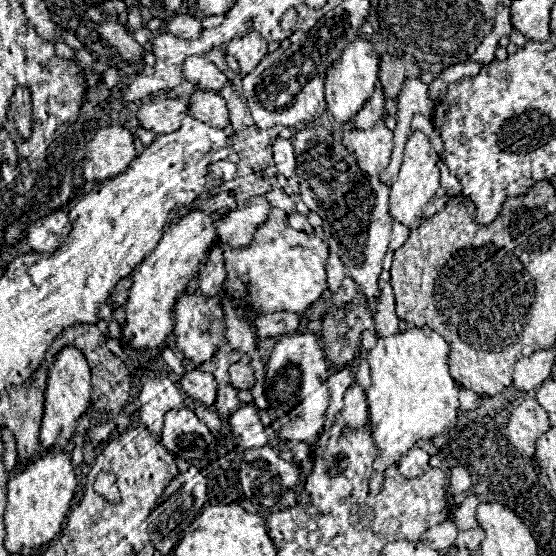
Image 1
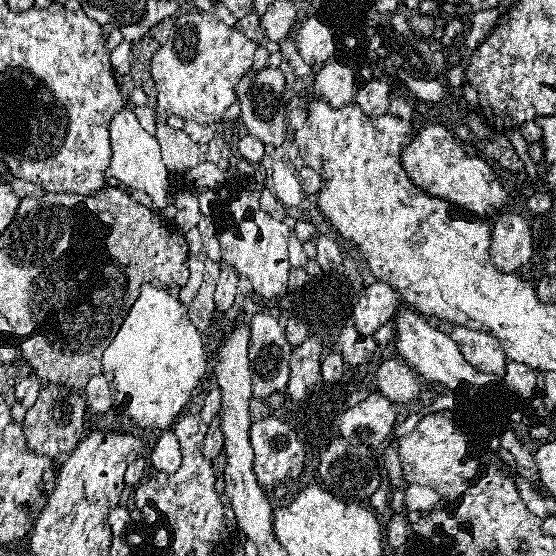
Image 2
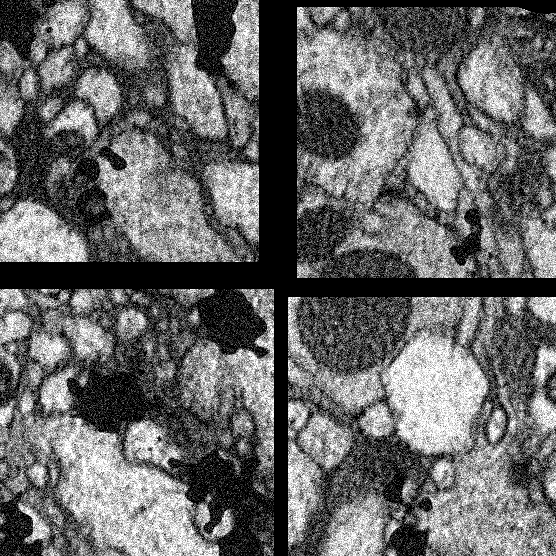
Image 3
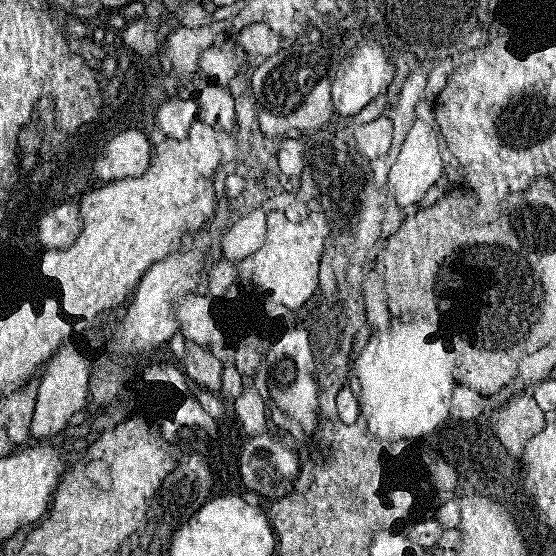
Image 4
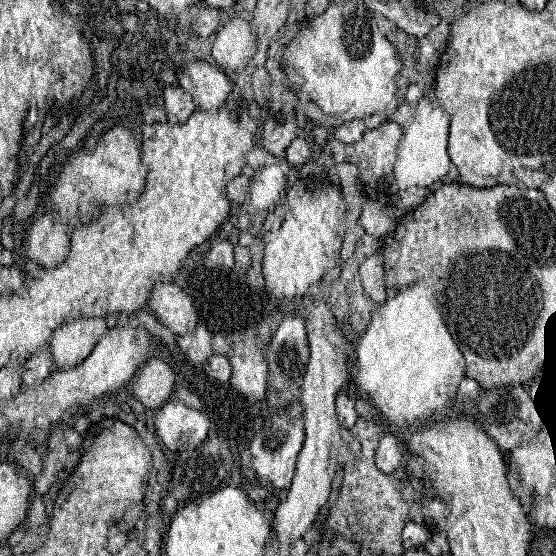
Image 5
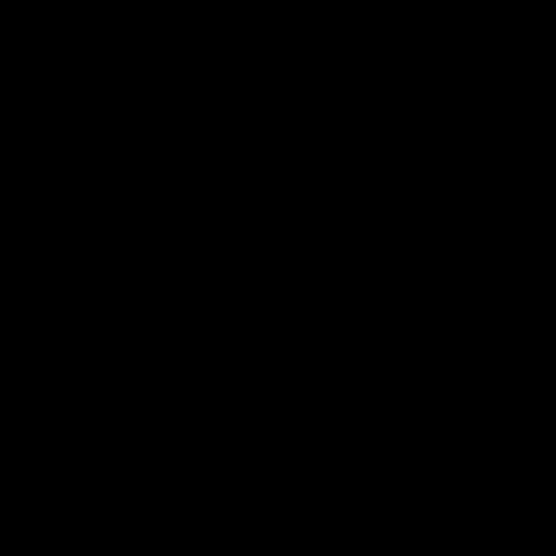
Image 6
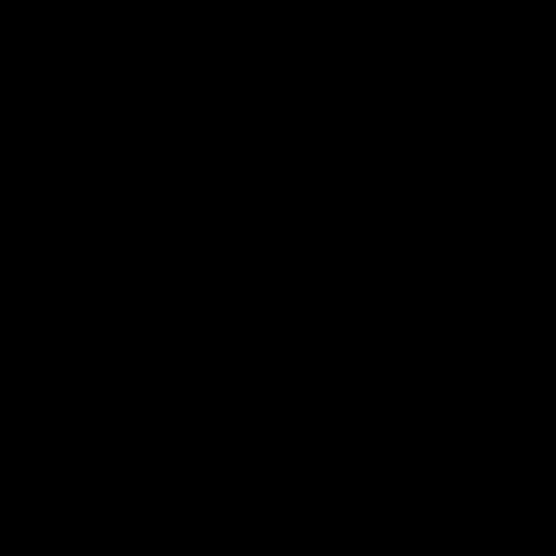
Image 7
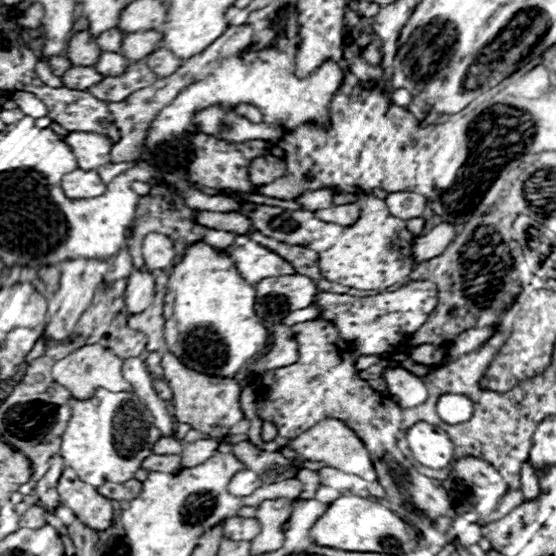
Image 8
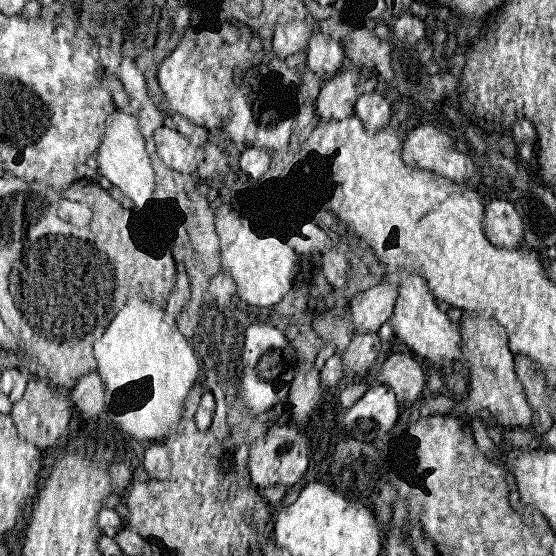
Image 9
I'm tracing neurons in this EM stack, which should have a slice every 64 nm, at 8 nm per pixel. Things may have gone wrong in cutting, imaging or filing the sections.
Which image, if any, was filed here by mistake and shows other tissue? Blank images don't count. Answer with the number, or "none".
8

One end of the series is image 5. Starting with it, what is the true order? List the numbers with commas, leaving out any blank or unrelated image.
5, 2, 9, 3, 4, 1

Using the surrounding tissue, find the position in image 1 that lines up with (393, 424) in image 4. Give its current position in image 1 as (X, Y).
(402, 426)

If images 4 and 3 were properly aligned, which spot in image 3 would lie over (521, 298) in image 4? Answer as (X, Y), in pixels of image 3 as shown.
(322, 317)

